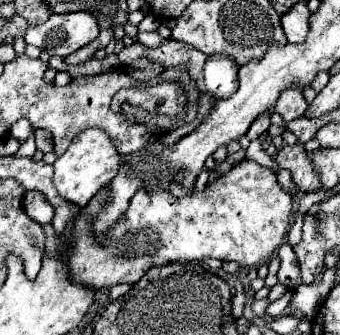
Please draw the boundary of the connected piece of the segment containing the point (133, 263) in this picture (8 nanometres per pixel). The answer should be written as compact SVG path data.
M242 160L238 166L234 166L228 174L224 174L220 180L214 184L208 184L204 192L196 196L184 196L184 198L174 198L170 192L148 192L142 190L140 194L134 194L130 208L124 212L120 222L114 226L114 230L108 230L108 242L102 246L94 230L90 226L90 220L94 214L100 212L100 206L106 198L108 190L102 188L96 198L82 210L82 216L76 220L74 230L72 230L72 246L66 254L66 262L72 274L74 282L80 282L84 286L92 286L94 290L114 286L114 284L136 284L136 280L142 278L146 270L152 266L162 266L170 262L198 262L206 256L218 258L218 260L234 260L240 266L260 266L266 264L274 256L274 252L284 244L284 238L290 230L292 222L292 194L278 184L276 174L260 166L258 162L252 160Z

